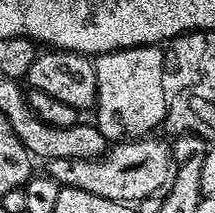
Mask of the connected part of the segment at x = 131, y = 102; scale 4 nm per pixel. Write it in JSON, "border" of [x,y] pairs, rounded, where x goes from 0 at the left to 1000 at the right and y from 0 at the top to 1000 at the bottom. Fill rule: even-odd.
{"border":[[[712,211],[526,235],[433,277],[451,441],[433,568],[498,671],[674,648],[767,577],[758,268],[758,239]]]}

